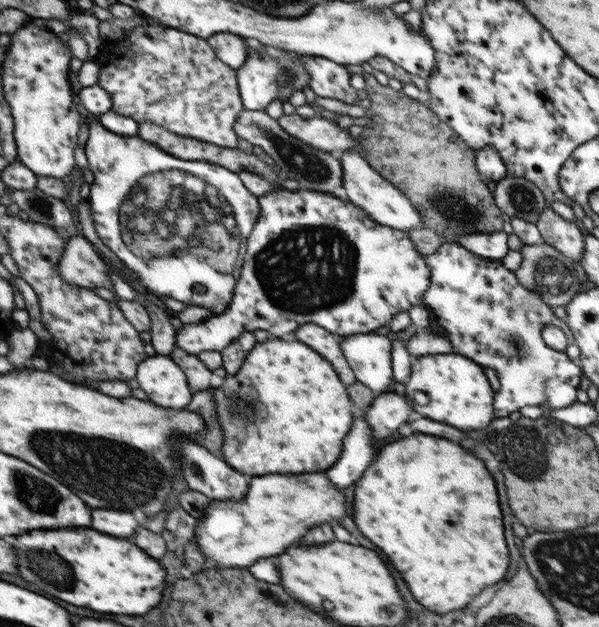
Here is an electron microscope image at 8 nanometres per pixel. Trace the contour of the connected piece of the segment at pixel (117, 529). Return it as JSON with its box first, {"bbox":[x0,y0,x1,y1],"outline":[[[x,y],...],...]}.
{"bbox":[90,510,136,538],"outline":[[[94,510],[94,524],[90,524],[94,530],[114,536],[114,538],[128,538],[136,530],[136,520],[130,512],[120,510]]]}

